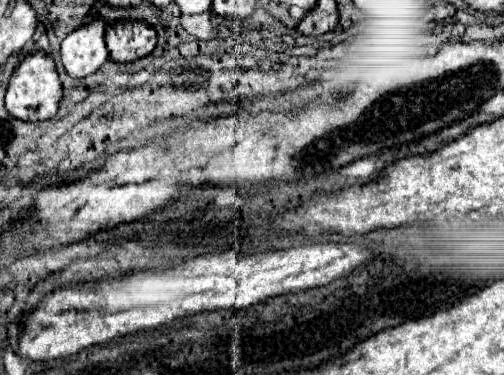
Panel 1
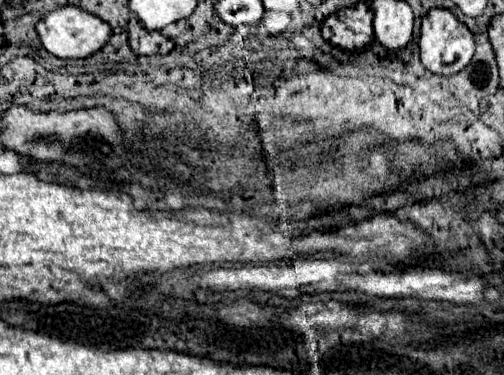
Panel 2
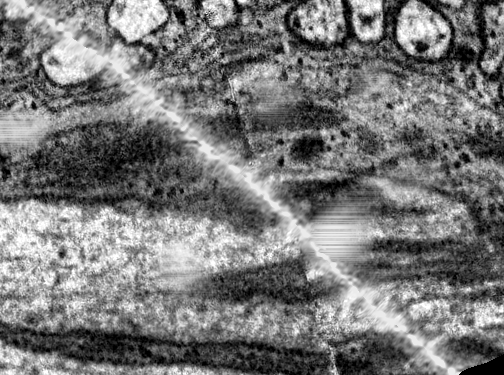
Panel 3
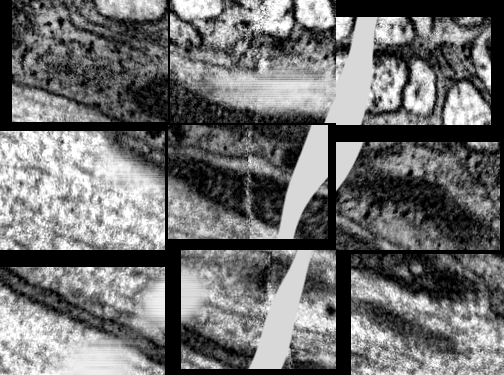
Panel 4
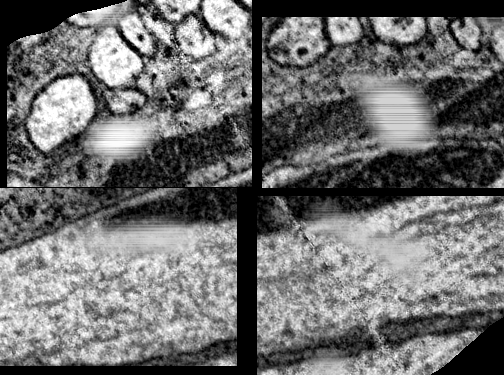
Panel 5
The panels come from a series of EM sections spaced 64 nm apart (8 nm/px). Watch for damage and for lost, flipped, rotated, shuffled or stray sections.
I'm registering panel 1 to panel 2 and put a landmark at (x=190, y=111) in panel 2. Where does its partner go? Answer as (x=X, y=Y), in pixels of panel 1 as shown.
(x=292, y=94)

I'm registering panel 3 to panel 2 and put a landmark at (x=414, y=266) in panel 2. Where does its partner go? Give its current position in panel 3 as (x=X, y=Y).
(x=417, y=239)

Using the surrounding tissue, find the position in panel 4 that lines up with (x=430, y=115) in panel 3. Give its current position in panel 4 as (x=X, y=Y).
(x=448, y=198)

